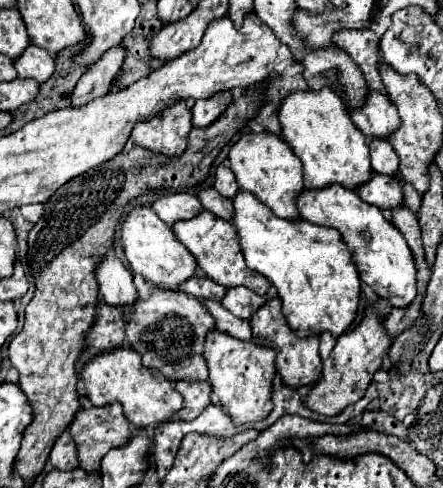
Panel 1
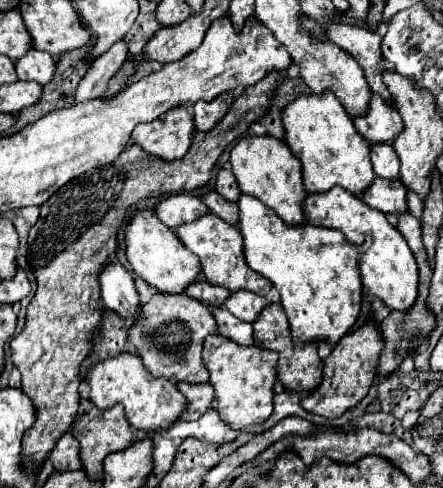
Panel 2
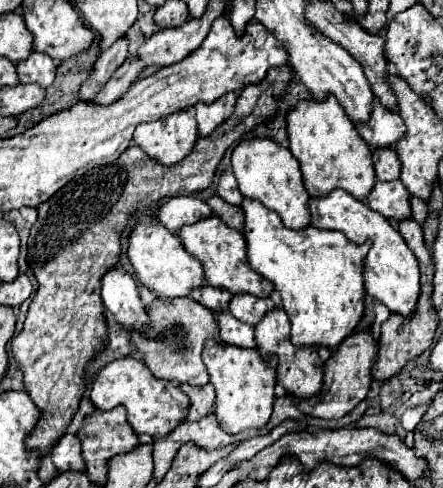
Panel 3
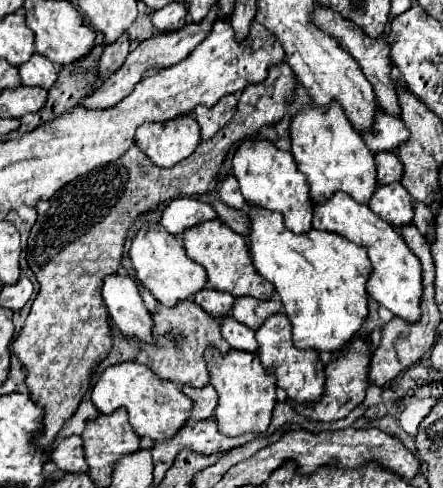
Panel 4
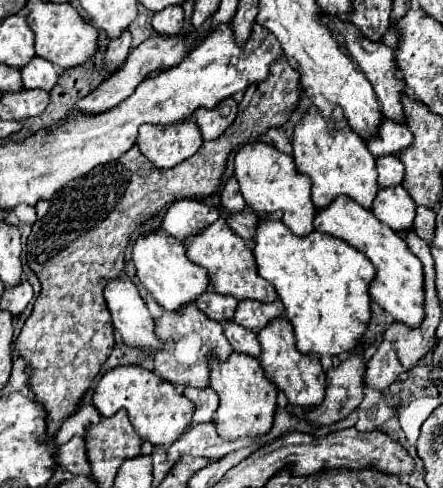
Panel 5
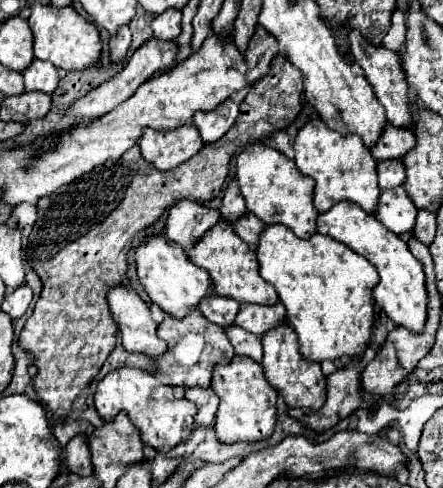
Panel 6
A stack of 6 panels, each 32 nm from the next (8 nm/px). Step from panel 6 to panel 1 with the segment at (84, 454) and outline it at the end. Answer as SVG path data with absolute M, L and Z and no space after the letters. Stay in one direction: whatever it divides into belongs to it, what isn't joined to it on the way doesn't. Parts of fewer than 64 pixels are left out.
M64 430L54 446L52 446L52 452L50 452L50 464L58 470L72 470L72 468L78 468L78 458L76 458L76 448L74 448L74 442L72 442L72 436Z

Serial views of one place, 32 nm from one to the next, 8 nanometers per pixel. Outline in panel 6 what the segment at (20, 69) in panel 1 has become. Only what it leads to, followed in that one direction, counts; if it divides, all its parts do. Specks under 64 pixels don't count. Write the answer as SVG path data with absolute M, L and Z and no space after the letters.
M38 58L32 60L32 64L22 72L22 76L24 76L24 84L26 84L28 92L40 90L46 94L52 94L58 86L58 80L60 80L56 66L48 64L44 60L38 60Z

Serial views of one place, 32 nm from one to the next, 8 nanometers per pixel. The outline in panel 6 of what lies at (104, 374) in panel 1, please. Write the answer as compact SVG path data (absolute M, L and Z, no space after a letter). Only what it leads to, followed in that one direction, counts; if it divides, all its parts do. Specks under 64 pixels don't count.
M124 366L114 372L108 372L96 386L94 406L102 420L112 420L120 410L126 410L132 424L140 430L144 444L150 444L152 448L164 452L186 440L194 428L196 406L186 398L176 398L174 388L158 382L158 378L148 370Z

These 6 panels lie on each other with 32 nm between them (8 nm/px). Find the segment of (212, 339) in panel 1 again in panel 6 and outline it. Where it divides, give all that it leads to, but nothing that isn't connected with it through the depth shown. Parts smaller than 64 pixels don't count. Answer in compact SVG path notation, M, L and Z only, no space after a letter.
M234 356L228 364L216 364L212 374L212 390L220 398L214 430L222 442L236 440L262 440L272 434L276 422L276 398L278 392L264 378L262 366L248 356Z

